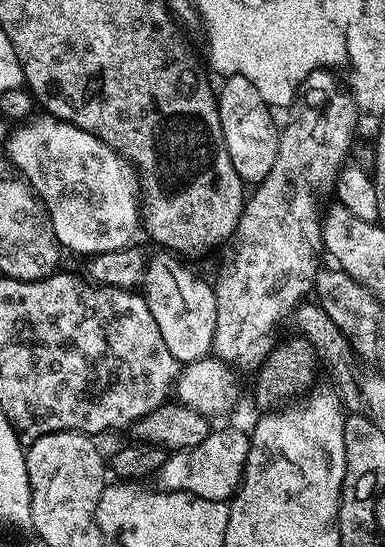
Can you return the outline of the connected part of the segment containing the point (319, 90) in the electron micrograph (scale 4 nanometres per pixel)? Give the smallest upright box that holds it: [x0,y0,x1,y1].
[212,69,359,372]

